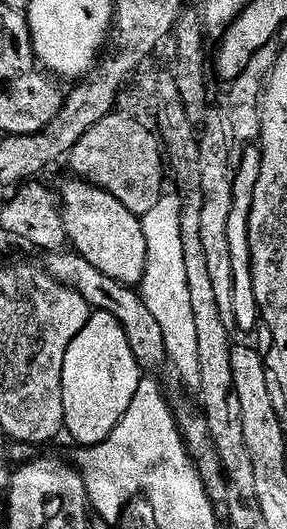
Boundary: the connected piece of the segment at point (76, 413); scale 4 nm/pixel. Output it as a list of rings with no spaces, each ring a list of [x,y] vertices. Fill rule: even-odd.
[[[100,311],[90,312],[83,331],[75,335],[63,359],[64,432],[70,433],[78,441],[76,444],[81,447],[103,443],[103,439],[107,439],[107,435],[111,435],[111,431],[115,431],[115,427],[123,419],[127,407],[131,407],[131,399],[135,399],[135,391],[139,391],[139,383],[142,380],[143,370],[131,351],[131,343],[127,343],[127,335],[119,319],[115,319],[115,315]]]

